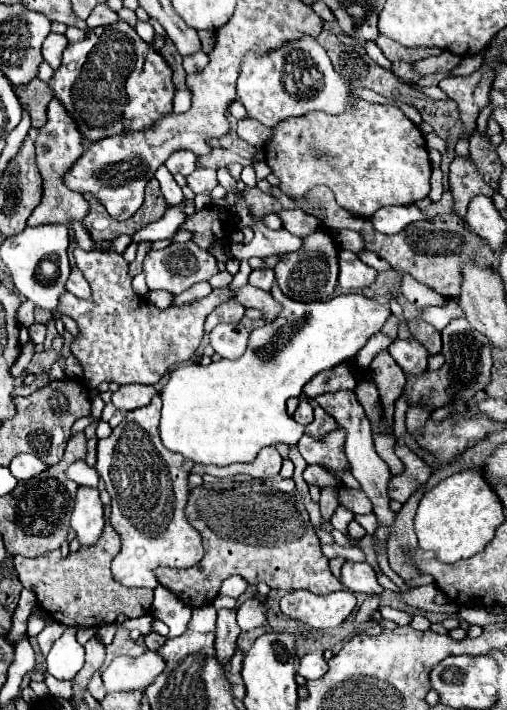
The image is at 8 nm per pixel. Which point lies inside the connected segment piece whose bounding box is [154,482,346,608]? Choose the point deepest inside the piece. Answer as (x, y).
(255, 531)

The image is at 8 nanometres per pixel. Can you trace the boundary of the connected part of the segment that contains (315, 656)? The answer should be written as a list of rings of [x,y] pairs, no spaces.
[[[320,650],[316,652],[310,652],[306,654],[304,658],[300,658],[300,664],[298,664],[298,674],[304,676],[306,680],[316,680],[316,678],[322,678],[328,670],[328,664],[322,656]]]

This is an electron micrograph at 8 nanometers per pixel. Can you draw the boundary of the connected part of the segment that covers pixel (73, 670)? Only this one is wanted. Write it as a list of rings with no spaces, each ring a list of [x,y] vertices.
[[[66,628],[46,656],[48,674],[58,680],[72,680],[84,666],[84,648],[76,642],[76,628]]]

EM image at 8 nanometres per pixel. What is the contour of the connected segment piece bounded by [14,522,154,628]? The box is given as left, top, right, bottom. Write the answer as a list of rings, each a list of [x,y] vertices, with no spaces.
[[[106,522],[102,538],[94,546],[80,546],[78,552],[70,552],[62,556],[60,550],[46,552],[38,558],[14,556],[14,568],[18,578],[26,590],[36,594],[38,604],[58,622],[64,626],[98,626],[100,622],[114,622],[120,614],[128,618],[144,616],[152,610],[154,590],[150,588],[126,588],[114,582],[110,564],[114,556],[122,550],[120,536],[114,528]]]

